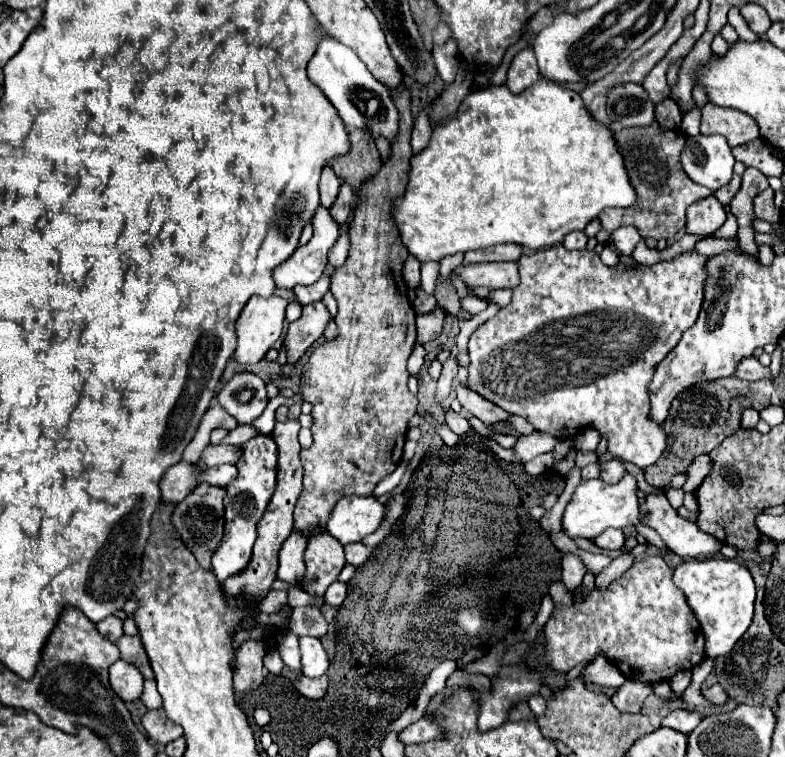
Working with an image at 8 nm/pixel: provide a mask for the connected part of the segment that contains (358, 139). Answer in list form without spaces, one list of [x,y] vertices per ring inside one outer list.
[[[353,130],[349,132],[349,140],[349,154],[335,158],[329,166],[333,168],[337,178],[347,182],[357,192],[365,180],[379,172],[381,158],[369,130]]]

